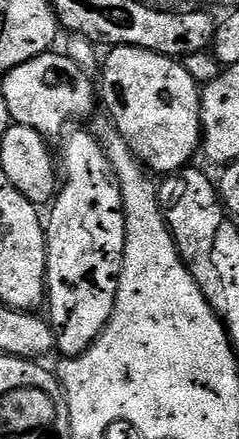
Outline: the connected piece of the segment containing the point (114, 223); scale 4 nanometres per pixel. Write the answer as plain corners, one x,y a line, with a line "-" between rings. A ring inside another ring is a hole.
92,132
71,133
64,138
65,150
59,153
63,184
44,222
47,320
53,326
56,352
65,359
83,356
105,330
115,307
117,281
125,262
123,195
111,159
107,159

